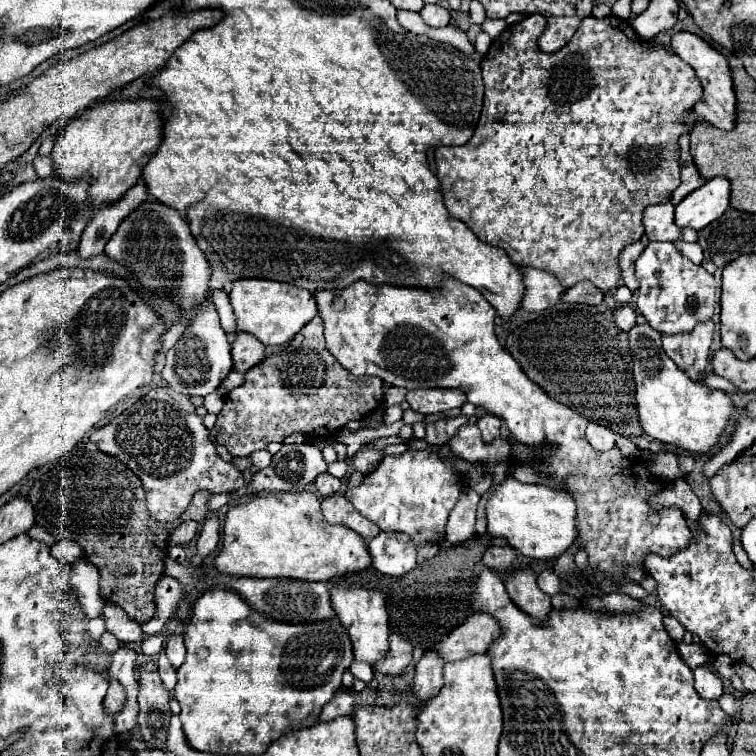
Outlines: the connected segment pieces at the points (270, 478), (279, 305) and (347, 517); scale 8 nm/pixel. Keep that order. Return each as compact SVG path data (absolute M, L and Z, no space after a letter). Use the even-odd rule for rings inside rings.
M282 444L280 452L272 456L270 466L254 472L252 480L242 488L242 492L294 492L314 482L322 472L326 472L326 462L316 446Z
M264 278L236 280L228 296L234 308L238 330L256 336L266 346L278 346L290 342L300 332L300 328L316 316L314 294L310 290L294 288L292 284L272 282Z
M332 494L332 496L324 498L322 512L330 524L342 524L342 526L358 532L364 540L372 540L374 536L380 534L380 528L372 520L368 520L360 512L356 512L356 508L350 504L350 500L344 494Z

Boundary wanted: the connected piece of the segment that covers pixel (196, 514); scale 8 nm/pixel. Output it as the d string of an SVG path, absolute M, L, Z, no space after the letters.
M202 490L194 496L192 504L188 506L188 510L182 514L182 520L194 520L194 522L202 522L206 512L208 512L208 502L214 494L210 494L210 490Z

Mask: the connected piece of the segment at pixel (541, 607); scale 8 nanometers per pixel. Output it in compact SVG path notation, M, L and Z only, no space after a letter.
M518 570L506 582L506 592L510 600L528 616L538 622L548 620L552 604L550 596L536 586L536 574L532 570Z

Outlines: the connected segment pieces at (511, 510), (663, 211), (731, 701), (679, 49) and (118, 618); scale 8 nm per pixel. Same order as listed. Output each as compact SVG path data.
M512 476L504 478L494 490L490 490L486 500L488 532L506 538L512 548L536 560L556 558L572 546L576 538L574 518L576 504L570 494L544 484L524 484Z
M670 202L648 206L644 210L642 224L646 228L648 240L684 240L684 242L696 242L696 230L690 228L678 228L674 224L674 206Z
M724 693L720 698L718 698L718 704L722 706L722 710L728 714L728 716L733 717L736 712L738 712L738 698Z
M676 32L672 36L670 48L684 60L688 62L694 70L696 76L702 82L704 88L704 96L702 100L698 100L694 104L694 108L690 110L690 118L694 116L694 120L704 120L710 122L712 126L720 128L720 130L730 130L734 126L734 112L736 112L736 96L734 96L734 86L732 86L732 76L730 76L730 68L728 68L728 60L726 56L722 56L718 50L714 50L712 46L708 46L700 36L692 34L692 32Z
M106 604L102 616L106 618L106 630L112 632L120 642L138 642L144 638L142 628L120 606Z

